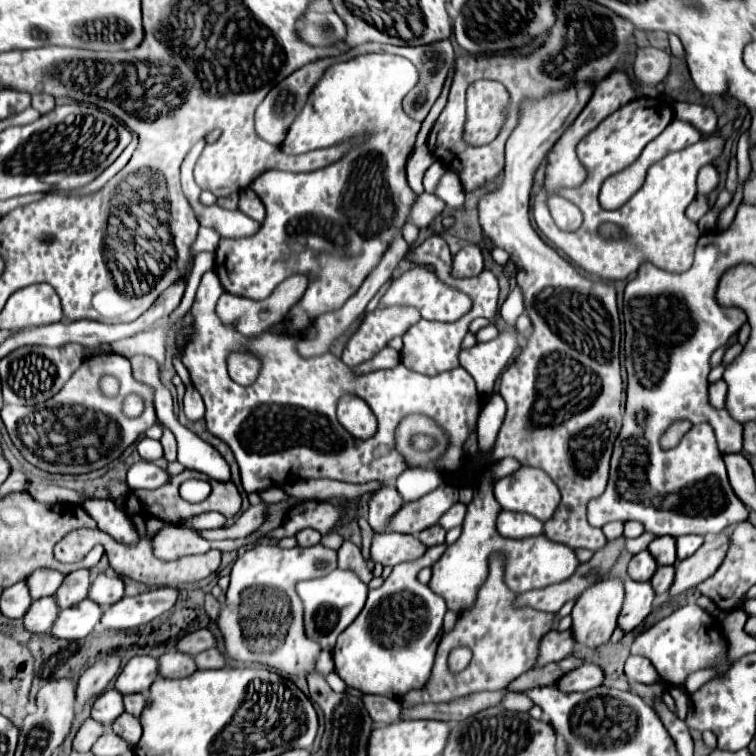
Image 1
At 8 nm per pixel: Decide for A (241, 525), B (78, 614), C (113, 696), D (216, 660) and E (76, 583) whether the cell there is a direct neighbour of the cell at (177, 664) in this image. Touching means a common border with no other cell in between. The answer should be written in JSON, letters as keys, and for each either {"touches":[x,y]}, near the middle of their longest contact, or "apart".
{"A":"apart","B":"apart","C":"apart","D":{"touches":[195,663]},"E":"apart"}

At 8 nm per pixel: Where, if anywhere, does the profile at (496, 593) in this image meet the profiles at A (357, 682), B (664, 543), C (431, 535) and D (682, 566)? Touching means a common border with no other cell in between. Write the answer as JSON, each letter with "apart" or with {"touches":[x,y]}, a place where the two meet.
{"A":{"touches":[430,670]},"B":"apart","C":"apart","D":"apart"}

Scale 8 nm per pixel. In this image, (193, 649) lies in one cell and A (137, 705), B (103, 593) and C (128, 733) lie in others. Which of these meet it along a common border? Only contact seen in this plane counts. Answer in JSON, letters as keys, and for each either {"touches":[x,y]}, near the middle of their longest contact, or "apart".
{"A":"apart","B":"apart","C":"apart"}

